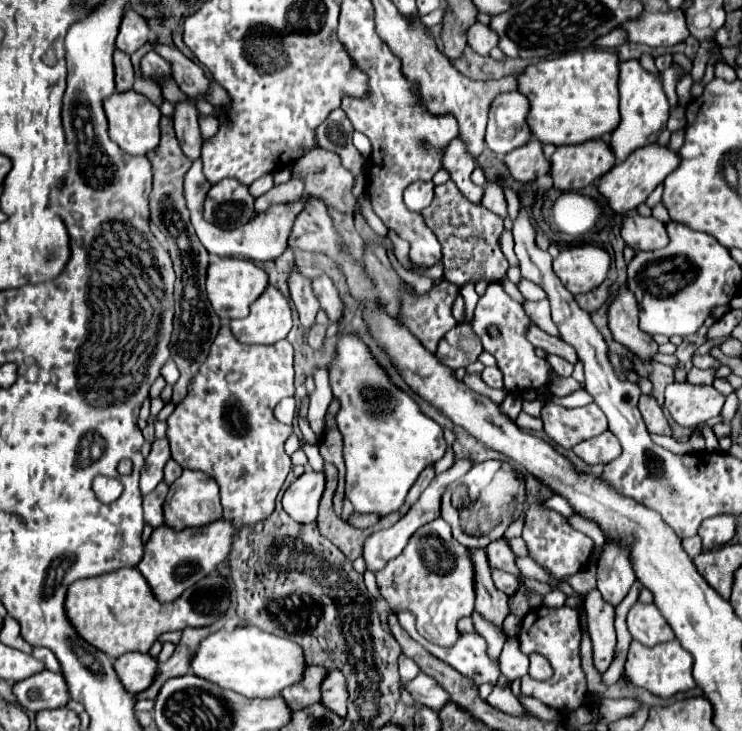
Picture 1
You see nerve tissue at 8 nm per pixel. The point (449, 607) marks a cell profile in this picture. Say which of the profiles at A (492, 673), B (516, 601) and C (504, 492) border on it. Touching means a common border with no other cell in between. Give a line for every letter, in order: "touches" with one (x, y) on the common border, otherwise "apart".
A: touches (422, 635)
B: apart
C: touches (451, 532)

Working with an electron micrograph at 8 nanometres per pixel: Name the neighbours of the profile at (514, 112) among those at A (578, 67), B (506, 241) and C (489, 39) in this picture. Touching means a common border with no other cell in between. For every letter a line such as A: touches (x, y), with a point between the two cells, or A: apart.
A: touches (528, 112)
B: apart
C: apart

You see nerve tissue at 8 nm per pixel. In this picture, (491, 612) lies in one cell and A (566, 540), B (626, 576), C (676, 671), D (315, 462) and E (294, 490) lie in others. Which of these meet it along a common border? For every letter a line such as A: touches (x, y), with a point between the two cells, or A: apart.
A: apart
B: apart
C: apart
D: apart
E: apart

